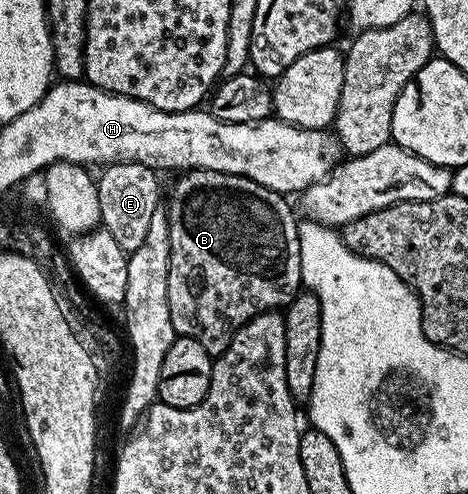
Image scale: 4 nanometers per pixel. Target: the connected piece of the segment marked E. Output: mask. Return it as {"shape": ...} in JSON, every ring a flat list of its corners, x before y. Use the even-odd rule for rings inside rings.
{"shape":[[112,162,98,175,99,216,102,229,107,230,128,252,135,250,145,241,145,231,153,212,161,205,159,198,160,175,145,164,136,162]]}

